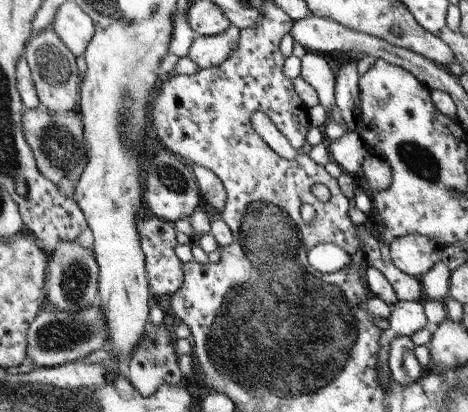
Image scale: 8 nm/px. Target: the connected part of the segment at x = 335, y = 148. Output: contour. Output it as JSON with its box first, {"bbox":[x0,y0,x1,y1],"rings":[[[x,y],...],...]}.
{"bbox":[326,130,367,176],"rings":[[[353,130],[334,140],[326,140],[330,161],[335,162],[343,173],[359,176],[361,161],[367,148],[362,143],[359,135]]]}

